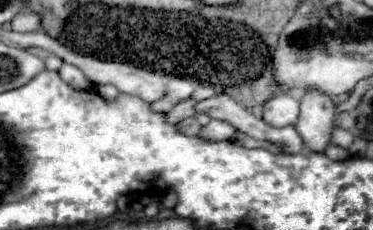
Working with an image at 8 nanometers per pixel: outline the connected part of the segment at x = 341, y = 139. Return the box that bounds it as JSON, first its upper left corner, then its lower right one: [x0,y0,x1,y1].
[332,127,354,149]

